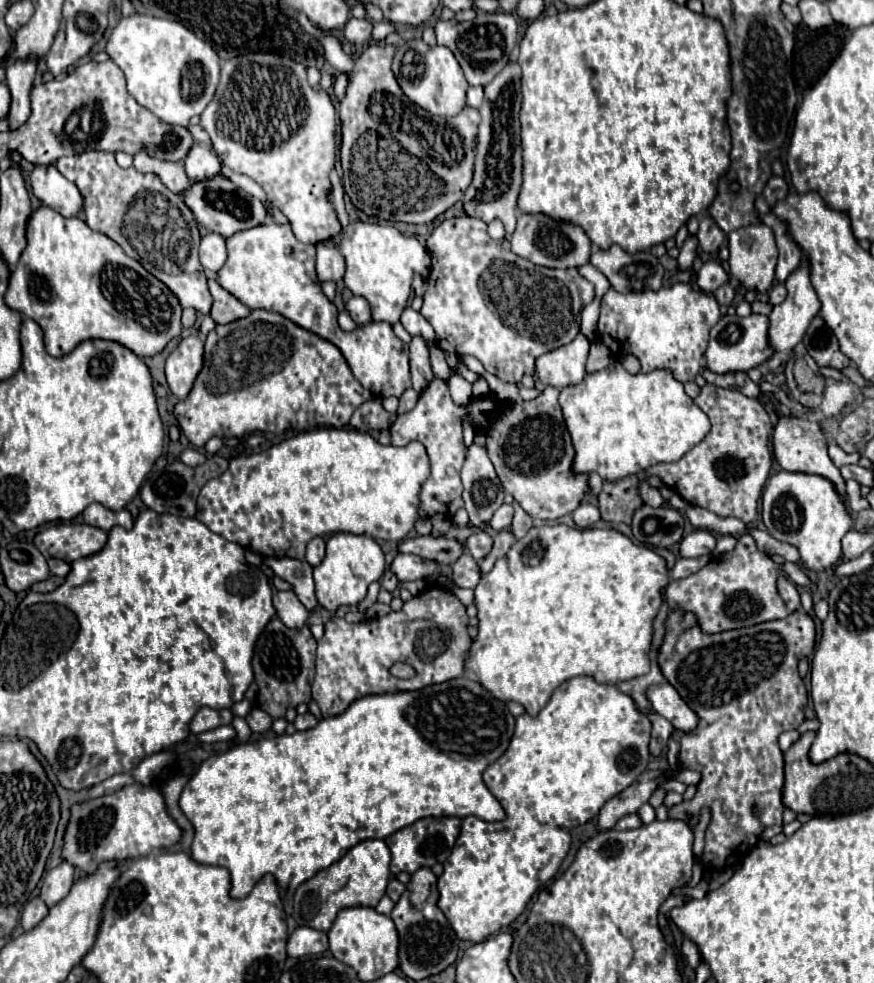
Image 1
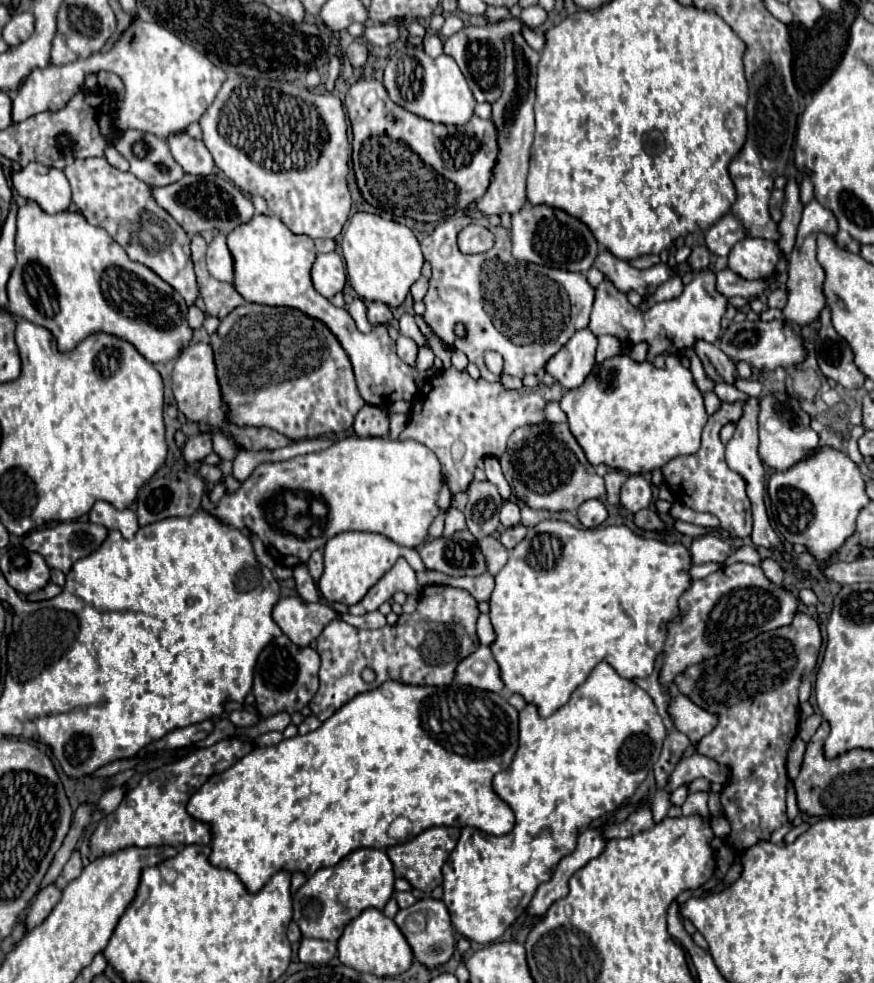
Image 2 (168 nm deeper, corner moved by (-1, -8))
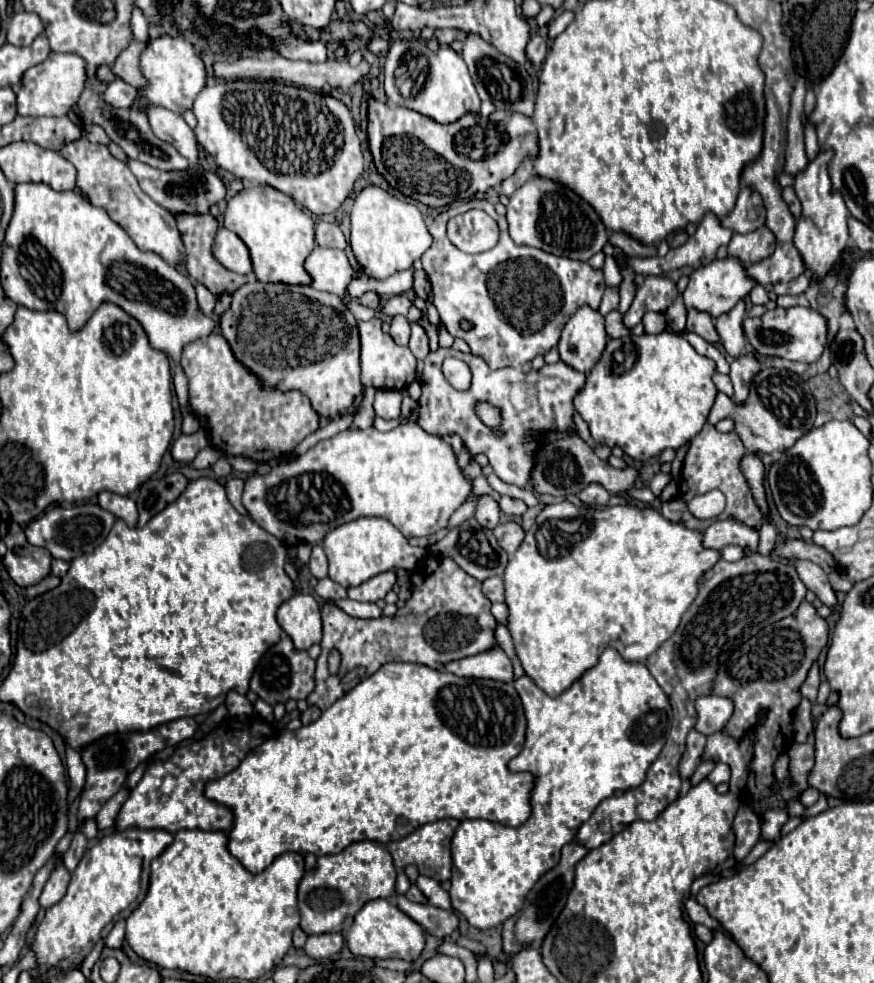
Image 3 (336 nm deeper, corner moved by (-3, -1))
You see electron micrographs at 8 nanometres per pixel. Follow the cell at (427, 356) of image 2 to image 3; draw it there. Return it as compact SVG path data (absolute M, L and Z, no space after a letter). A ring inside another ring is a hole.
M411 324L411 338L409 338L409 350L417 360L423 360L429 354L429 338L425 330L419 324Z

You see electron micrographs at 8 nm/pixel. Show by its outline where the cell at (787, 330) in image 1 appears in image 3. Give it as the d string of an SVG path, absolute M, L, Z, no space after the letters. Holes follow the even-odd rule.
M821 150L815 156L815 160L809 160L805 170L801 170L795 178L795 194L803 204L803 216L795 228L795 246L801 252L805 266L813 270L815 278L823 278L833 268L835 260L839 258L839 254L845 250L849 242L849 232L847 232L849 210L841 194L833 190L831 178L827 174L827 164L831 156L833 156L831 150Z

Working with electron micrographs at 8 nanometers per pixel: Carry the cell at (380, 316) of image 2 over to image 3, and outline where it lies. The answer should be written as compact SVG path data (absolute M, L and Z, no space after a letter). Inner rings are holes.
M401 294L401 296L391 296L391 298L387 298L385 304L383 304L383 312L389 314L389 316L397 316L397 314L407 316L409 308L411 308L411 300L409 300L405 294Z

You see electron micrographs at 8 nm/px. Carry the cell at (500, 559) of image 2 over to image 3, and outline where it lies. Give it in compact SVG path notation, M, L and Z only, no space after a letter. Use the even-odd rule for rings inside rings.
M511 520L511 522L507 522L507 524L499 524L493 532L495 532L501 548L503 548L507 554L513 554L513 552L521 546L521 542L523 542L523 538L525 538L525 530L523 530L521 524L515 522L515 520Z

